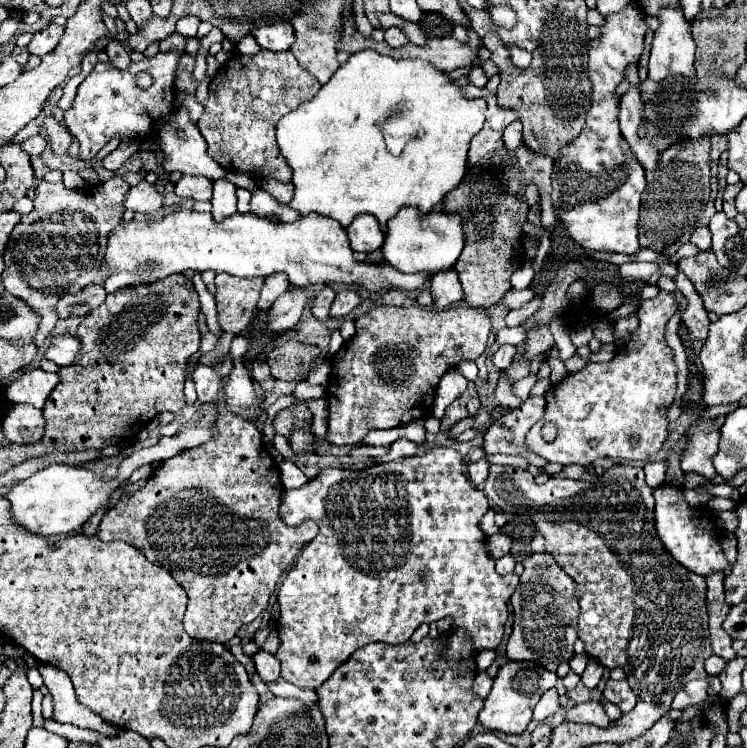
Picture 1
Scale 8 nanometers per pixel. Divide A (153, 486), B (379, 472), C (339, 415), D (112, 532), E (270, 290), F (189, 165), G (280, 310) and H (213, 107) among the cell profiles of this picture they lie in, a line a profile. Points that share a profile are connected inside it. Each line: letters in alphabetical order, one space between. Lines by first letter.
A D
B
C
E
F
G
H

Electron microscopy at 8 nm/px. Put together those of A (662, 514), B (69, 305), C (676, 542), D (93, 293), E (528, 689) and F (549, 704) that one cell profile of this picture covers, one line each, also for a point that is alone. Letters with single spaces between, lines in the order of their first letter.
A C
B D
E
F

